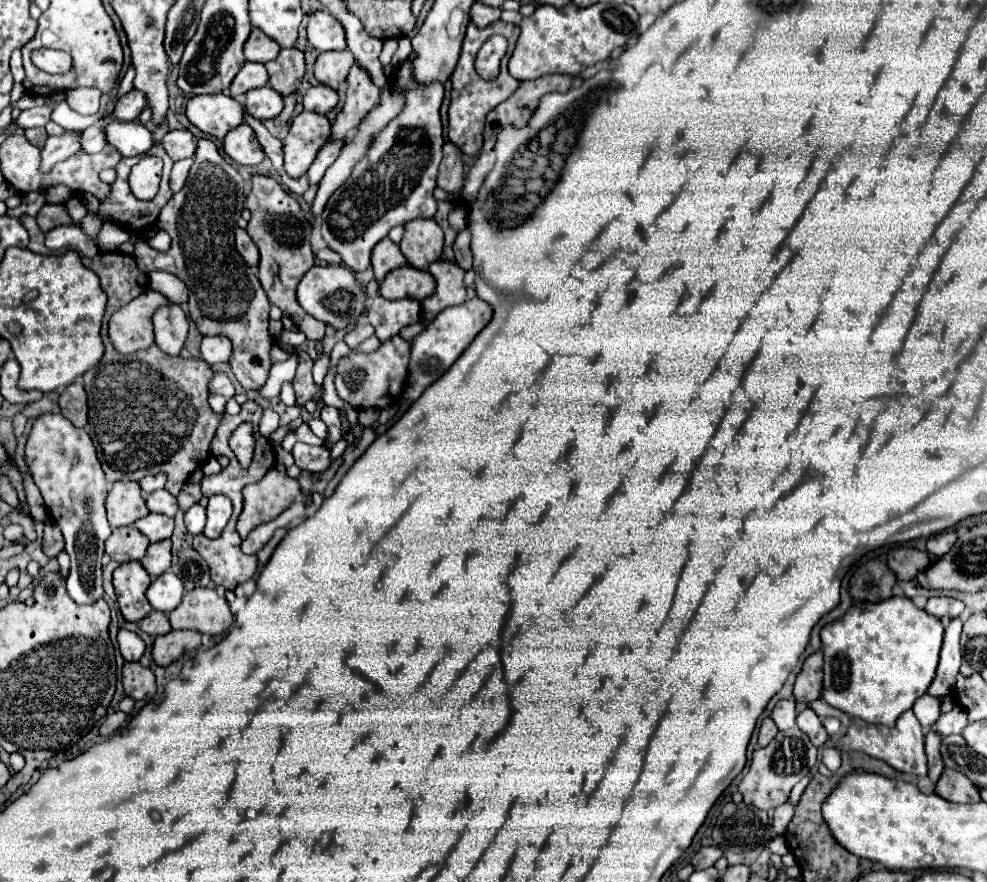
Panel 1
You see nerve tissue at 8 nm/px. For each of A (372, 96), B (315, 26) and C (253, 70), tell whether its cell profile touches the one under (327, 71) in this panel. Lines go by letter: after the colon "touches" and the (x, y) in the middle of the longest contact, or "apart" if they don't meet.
A: touches (348, 73)
B: touches (331, 50)
C: apart

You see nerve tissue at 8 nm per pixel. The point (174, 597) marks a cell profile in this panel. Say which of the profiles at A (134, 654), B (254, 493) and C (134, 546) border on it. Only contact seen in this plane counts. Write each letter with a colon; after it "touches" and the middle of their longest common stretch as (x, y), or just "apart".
A: apart
B: apart
C: apart

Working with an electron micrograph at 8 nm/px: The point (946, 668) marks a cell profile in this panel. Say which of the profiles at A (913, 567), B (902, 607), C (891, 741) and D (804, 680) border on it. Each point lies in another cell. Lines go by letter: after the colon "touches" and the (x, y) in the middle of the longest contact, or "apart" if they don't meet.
A: apart
B: touches (938, 658)
C: apart
D: apart

